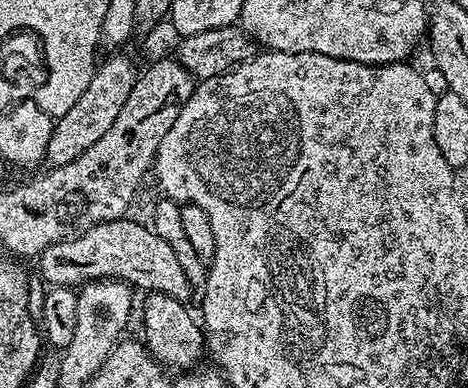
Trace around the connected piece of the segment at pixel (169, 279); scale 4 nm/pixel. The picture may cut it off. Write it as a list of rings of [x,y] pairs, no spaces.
[[[130,218],[104,221],[79,235],[48,245],[37,256],[37,270],[50,285],[77,288],[83,283],[91,283],[93,279],[119,279],[139,292],[159,291],[168,297],[176,297],[176,301],[189,304],[192,292],[188,277],[168,241],[164,241],[164,237],[157,235],[145,222],[137,223]]]

